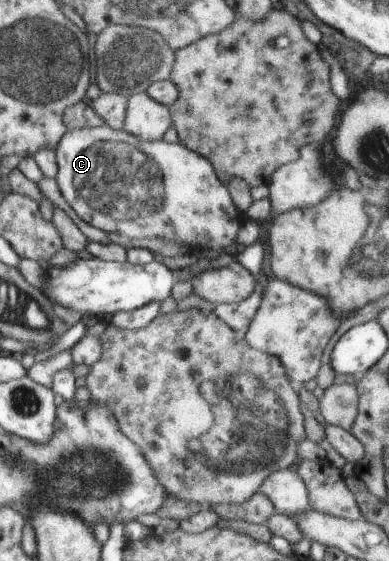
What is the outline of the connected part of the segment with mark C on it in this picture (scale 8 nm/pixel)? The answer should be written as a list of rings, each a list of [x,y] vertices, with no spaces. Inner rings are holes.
[[[102,124],[99,127],[67,130],[53,151],[57,166],[54,180],[58,190],[66,204],[86,224],[105,233],[117,232],[126,239],[160,238],[191,246],[199,250],[201,262],[216,258],[220,250],[236,243],[234,236],[236,230],[240,230],[242,216],[238,216],[234,210],[228,188],[216,175],[214,165],[184,144],[167,143],[162,139],[142,142],[128,132],[117,131]]]

